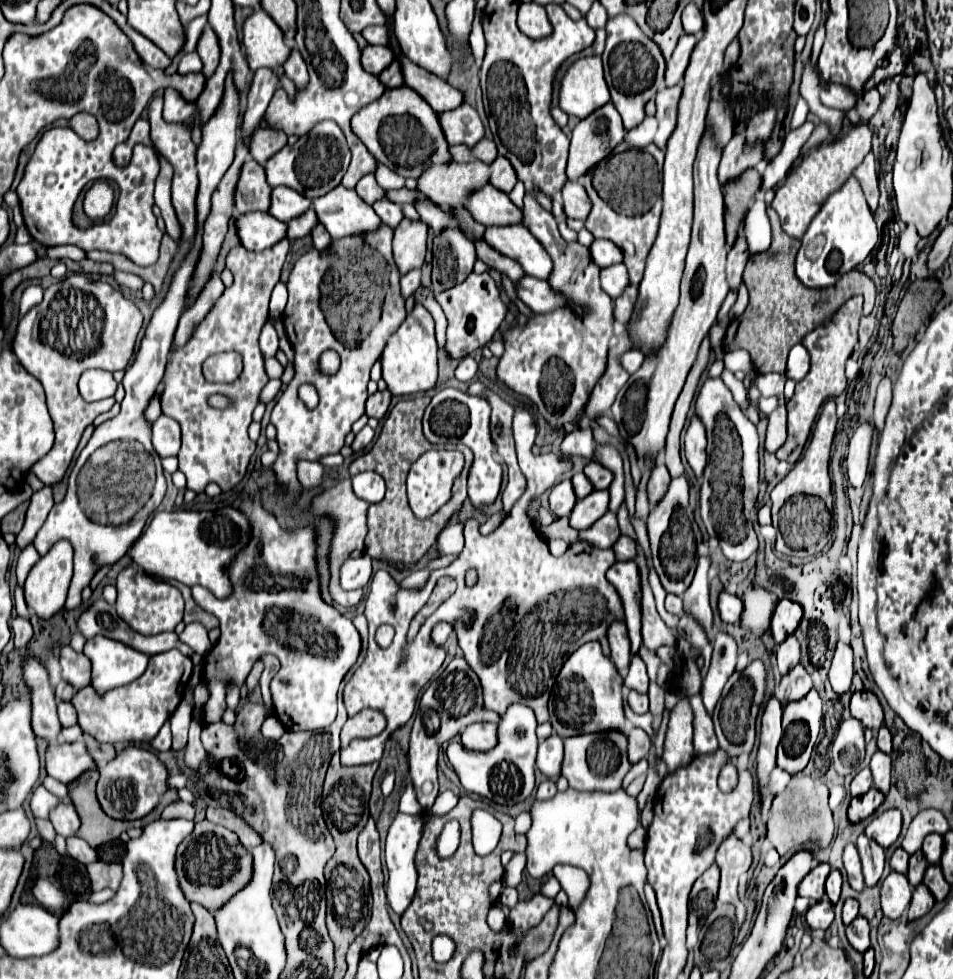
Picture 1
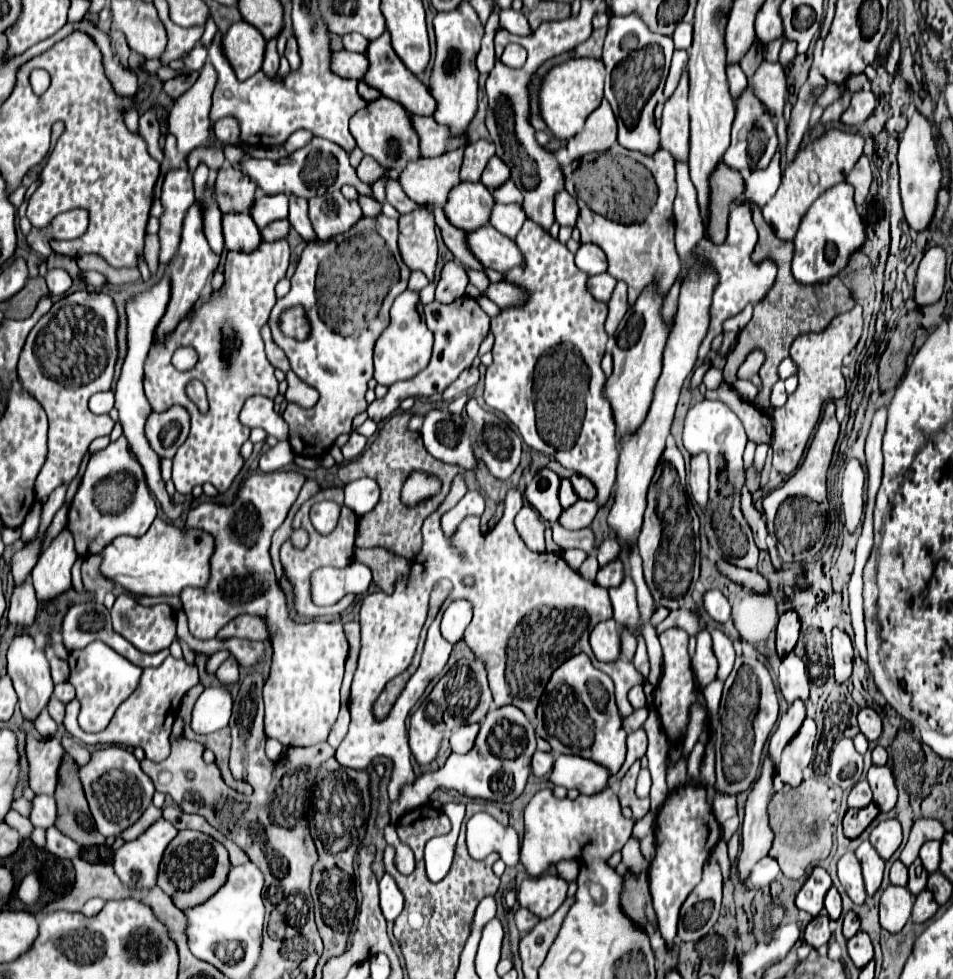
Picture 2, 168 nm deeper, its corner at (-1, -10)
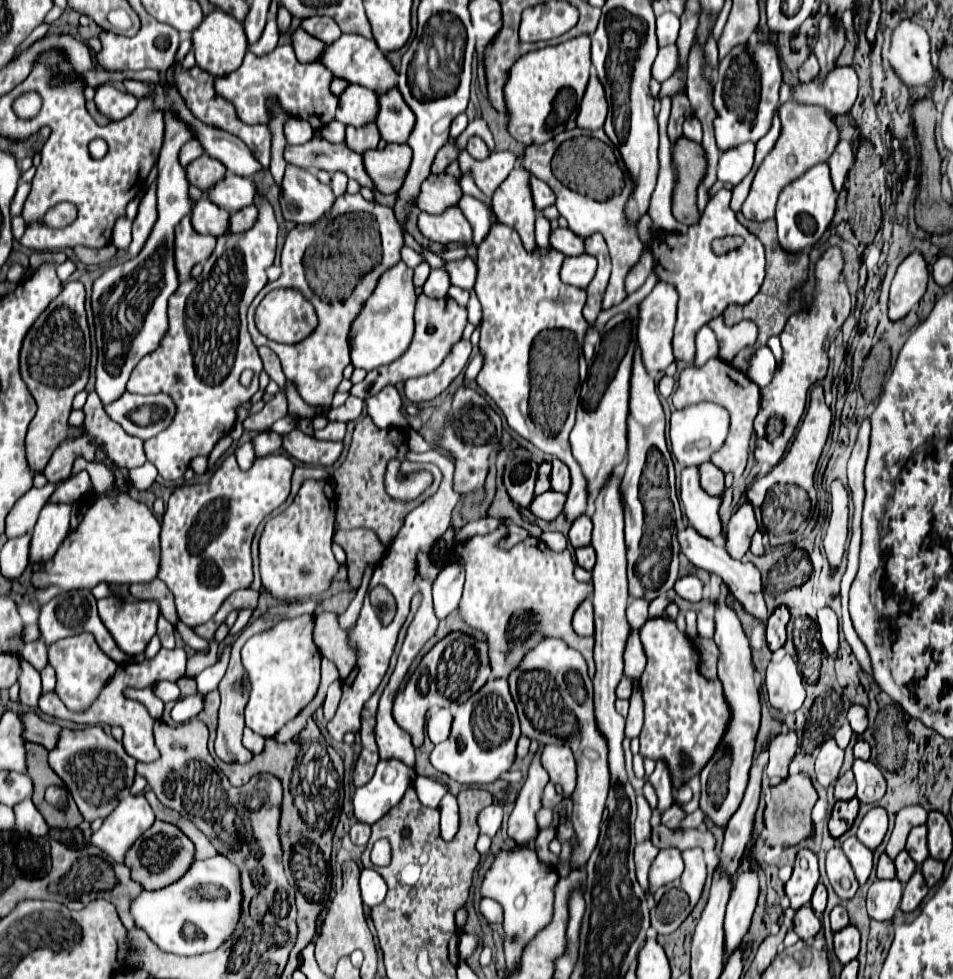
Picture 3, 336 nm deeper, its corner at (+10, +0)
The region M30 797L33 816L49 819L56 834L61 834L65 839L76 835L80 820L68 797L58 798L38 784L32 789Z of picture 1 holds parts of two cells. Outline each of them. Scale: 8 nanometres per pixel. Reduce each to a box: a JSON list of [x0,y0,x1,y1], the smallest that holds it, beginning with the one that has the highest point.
[[30,784,71,819],[49,803,80,839]]

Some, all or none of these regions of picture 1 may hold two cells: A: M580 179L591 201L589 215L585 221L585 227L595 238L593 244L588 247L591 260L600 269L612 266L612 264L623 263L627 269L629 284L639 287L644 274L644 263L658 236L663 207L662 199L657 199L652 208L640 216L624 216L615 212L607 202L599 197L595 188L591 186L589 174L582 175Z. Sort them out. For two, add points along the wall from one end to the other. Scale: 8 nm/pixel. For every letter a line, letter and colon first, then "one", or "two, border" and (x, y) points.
A: two, border (595, 239), (609, 239), (620, 251), (622, 262)

